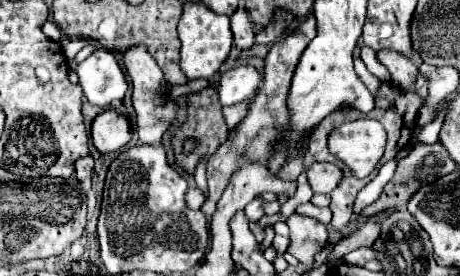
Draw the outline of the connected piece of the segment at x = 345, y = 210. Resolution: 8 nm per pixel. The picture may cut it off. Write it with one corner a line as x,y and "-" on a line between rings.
349,170
345,172
343,184
339,184
339,188
335,192
331,192
331,210
333,210
333,220
331,226
335,232
341,232
343,226
349,224
349,220
353,218
353,202
357,192
371,180
375,178
375,172
363,180
355,178

